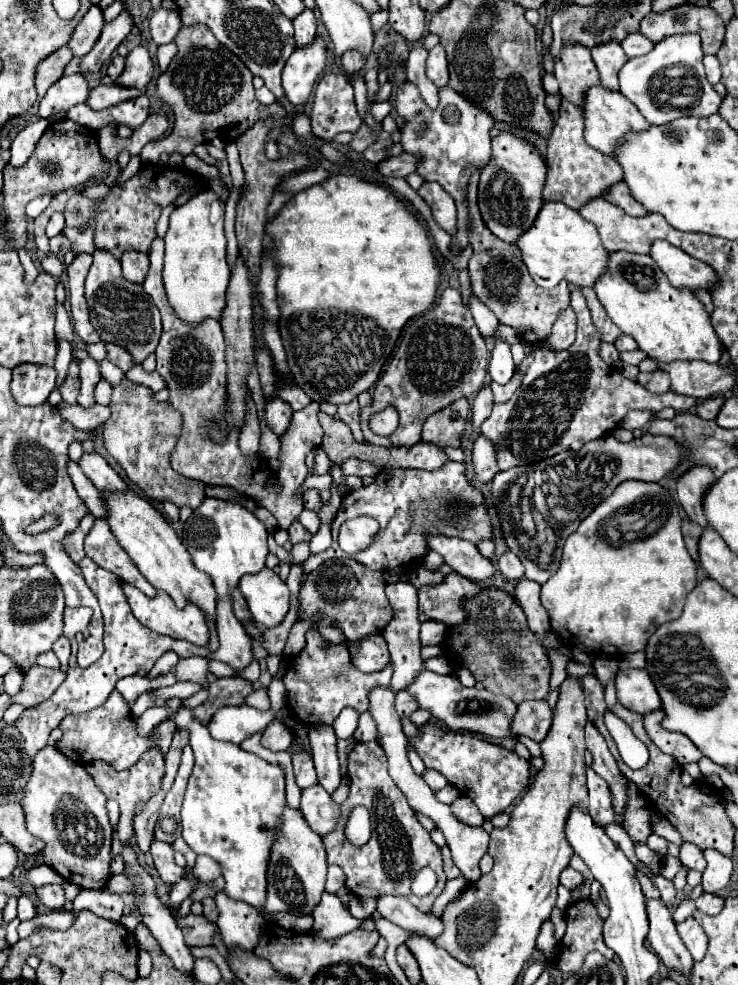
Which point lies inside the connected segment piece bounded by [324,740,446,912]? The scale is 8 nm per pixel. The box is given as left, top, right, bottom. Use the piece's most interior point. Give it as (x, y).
(399, 846)

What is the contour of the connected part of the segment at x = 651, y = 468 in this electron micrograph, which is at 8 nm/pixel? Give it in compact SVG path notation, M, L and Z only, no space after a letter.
M644 434L638 440L632 442L618 442L616 438L598 438L586 443L578 452L580 457L592 454L598 456L602 462L602 470L610 470L612 476L602 476L602 480L610 480L610 482L602 482L602 486L606 486L600 491L601 498L610 496L615 488L624 482L624 480L644 480L644 482L658 482L662 480L670 470L676 468L676 464L680 462L682 450L680 446L668 438L668 436L652 436L652 434Z

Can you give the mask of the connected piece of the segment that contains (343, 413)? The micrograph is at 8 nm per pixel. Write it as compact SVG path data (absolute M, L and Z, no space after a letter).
M354 398L348 404L340 404L338 406L338 418L344 420L350 426L350 430L352 430L352 434L358 442L364 440L362 430L360 430L360 404L358 404L358 398Z

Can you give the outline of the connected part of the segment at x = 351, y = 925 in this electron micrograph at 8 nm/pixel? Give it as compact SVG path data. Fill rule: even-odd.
M324 892L322 900L316 906L316 910L312 912L312 916L314 916L312 932L320 938L336 938L340 934L358 930L362 926L362 920L352 918L348 908L332 892Z

